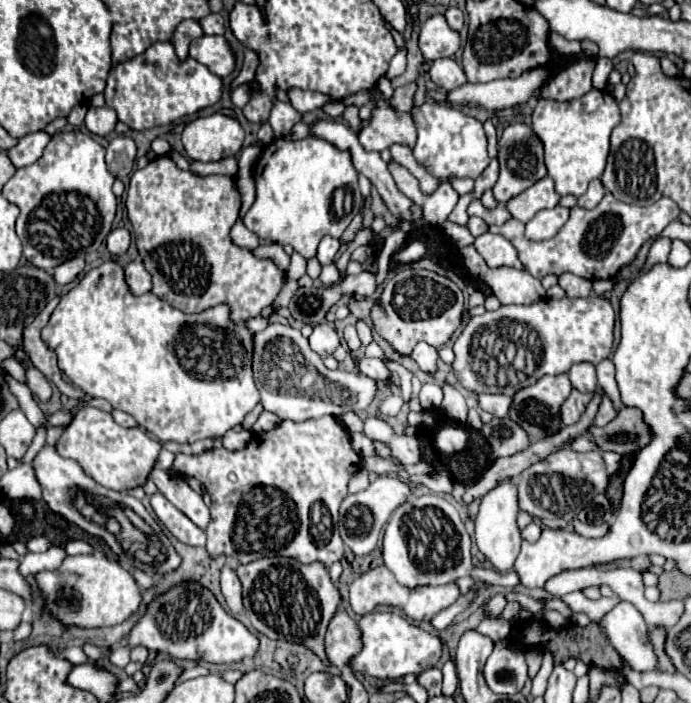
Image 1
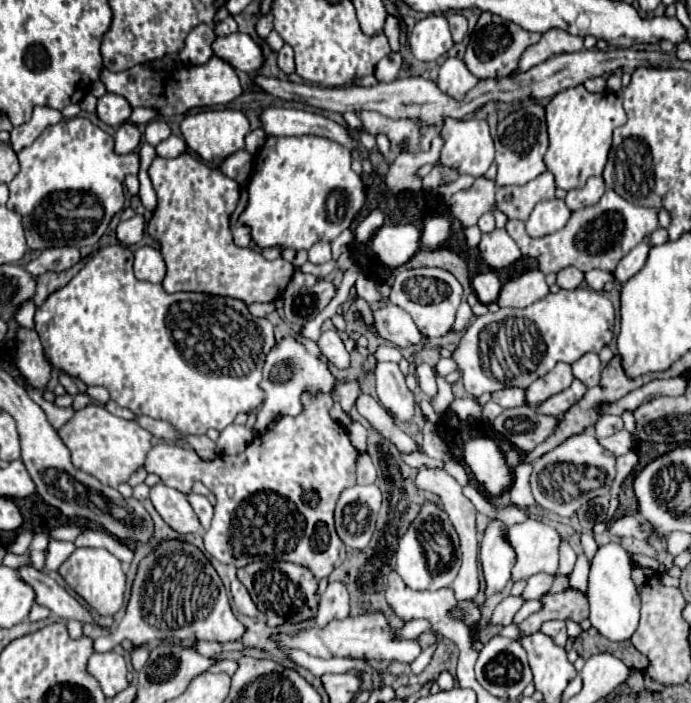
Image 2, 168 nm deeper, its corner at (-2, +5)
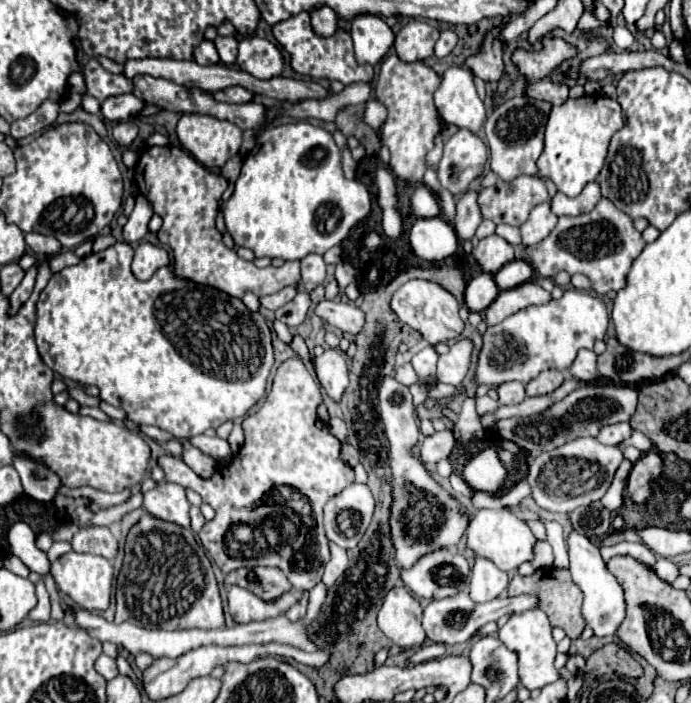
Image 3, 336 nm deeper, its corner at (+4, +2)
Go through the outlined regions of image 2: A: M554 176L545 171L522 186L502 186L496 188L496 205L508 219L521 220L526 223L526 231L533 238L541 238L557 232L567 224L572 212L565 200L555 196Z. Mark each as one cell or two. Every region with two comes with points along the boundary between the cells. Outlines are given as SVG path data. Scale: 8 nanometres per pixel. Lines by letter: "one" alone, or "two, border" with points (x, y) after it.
A: two, border (555, 198), (539, 201), (525, 220), (526, 222)

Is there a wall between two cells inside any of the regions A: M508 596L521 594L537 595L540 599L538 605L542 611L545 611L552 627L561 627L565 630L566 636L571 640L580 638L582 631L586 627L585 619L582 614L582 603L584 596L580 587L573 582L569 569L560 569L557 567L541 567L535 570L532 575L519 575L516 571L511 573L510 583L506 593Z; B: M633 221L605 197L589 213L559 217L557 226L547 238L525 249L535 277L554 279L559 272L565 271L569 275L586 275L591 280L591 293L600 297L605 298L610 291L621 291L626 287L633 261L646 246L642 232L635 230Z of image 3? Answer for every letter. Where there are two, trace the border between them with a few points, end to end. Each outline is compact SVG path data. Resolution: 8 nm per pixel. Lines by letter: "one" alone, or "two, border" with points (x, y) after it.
A: one
B: one

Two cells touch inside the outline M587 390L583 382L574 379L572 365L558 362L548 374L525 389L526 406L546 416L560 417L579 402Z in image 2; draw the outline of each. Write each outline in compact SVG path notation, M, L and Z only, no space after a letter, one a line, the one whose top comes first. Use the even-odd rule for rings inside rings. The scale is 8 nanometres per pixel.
M558 362L548 374L537 378L525 389L526 406L536 409L540 404L543 404L543 401L569 388L573 380L572 365Z
M574 379L569 388L543 401L543 404L540 404L539 407L536 408L537 413L546 414L546 416L560 417L567 409L571 408L573 404L579 402L587 390L588 387L585 386L583 382Z

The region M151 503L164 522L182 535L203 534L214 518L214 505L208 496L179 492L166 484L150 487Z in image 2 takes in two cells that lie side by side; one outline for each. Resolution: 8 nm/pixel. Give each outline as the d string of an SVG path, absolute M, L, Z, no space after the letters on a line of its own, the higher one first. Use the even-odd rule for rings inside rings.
M157 483L150 487L151 503L164 522L182 535L203 534L199 518L186 498L186 493Z
M193 491L186 493L186 498L191 504L191 508L195 511L203 530L209 529L212 518L214 518L214 505L211 505L208 496L202 494L194 494Z

